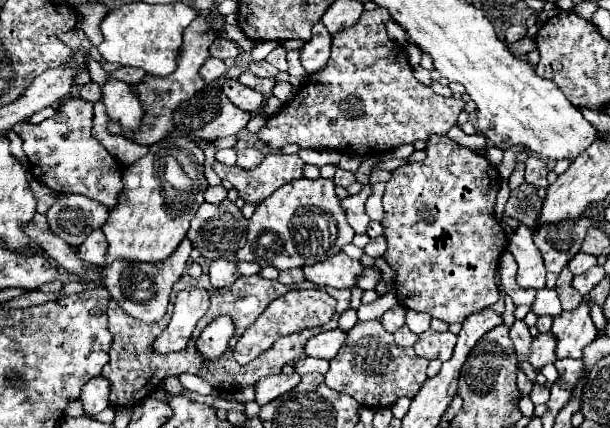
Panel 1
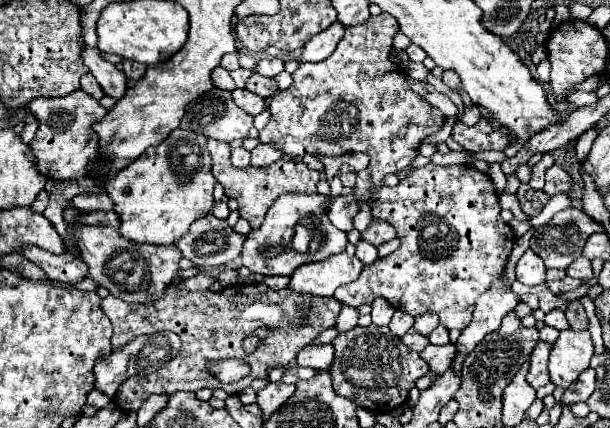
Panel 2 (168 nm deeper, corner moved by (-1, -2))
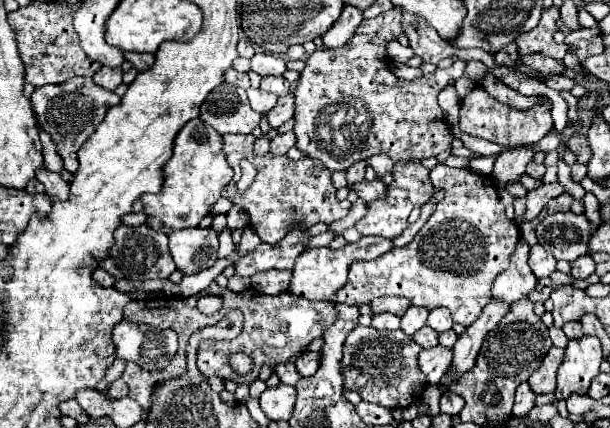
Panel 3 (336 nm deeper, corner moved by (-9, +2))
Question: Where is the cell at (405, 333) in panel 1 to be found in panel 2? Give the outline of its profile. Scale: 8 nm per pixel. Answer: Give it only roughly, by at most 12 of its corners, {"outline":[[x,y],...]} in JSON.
{"outline":[[415,328],[401,338],[405,346],[423,352],[429,338]]}

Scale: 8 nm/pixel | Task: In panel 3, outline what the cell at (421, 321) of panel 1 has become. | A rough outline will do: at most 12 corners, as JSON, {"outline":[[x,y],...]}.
{"outline":[[445,308],[429,312],[427,326],[445,332],[453,326],[451,314]]}

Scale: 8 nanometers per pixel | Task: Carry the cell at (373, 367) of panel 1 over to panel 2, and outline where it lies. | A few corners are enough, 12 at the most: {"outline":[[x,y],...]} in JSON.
{"outline":[[385,326],[333,340],[335,392],[403,406],[427,362]]}

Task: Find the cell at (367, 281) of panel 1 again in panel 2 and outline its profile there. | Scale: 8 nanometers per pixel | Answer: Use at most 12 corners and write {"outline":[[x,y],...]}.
{"outline":[[427,164],[373,194],[399,250],[333,298],[463,330],[515,244],[491,178]]}

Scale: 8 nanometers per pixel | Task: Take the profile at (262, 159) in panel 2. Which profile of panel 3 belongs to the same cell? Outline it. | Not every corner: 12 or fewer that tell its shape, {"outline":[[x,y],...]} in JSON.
{"outline":[[293,132],[271,140],[271,154],[283,156],[295,146]]}

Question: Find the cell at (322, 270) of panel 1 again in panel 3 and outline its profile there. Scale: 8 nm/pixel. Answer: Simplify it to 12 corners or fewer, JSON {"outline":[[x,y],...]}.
{"outline":[[363,236],[341,250],[311,248],[289,290],[333,302],[353,262],[375,260],[391,240]]}

